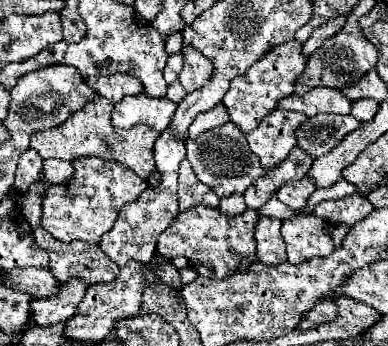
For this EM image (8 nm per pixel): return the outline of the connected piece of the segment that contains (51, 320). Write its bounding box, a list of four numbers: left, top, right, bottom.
[30,278,86,326]

